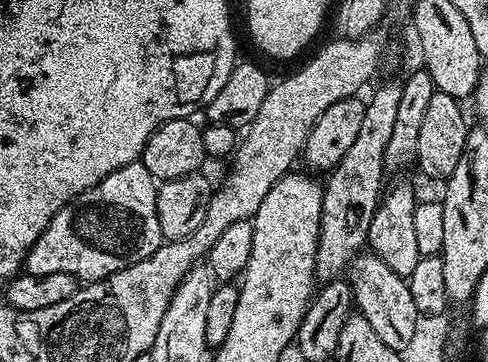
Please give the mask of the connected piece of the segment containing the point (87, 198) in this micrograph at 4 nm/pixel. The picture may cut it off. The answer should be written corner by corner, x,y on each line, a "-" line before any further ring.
140,160
131,162
103,178
91,190
79,194
67,206
63,206
47,222
47,230
39,234
39,238
31,246
31,250
25,255
23,265
25,272
31,274
71,274
78,282
92,282
94,280
106,280
111,274
131,266
135,262
143,262
163,243
163,237
159,230
159,210
157,209
157,185
153,179
151,170
143,166

